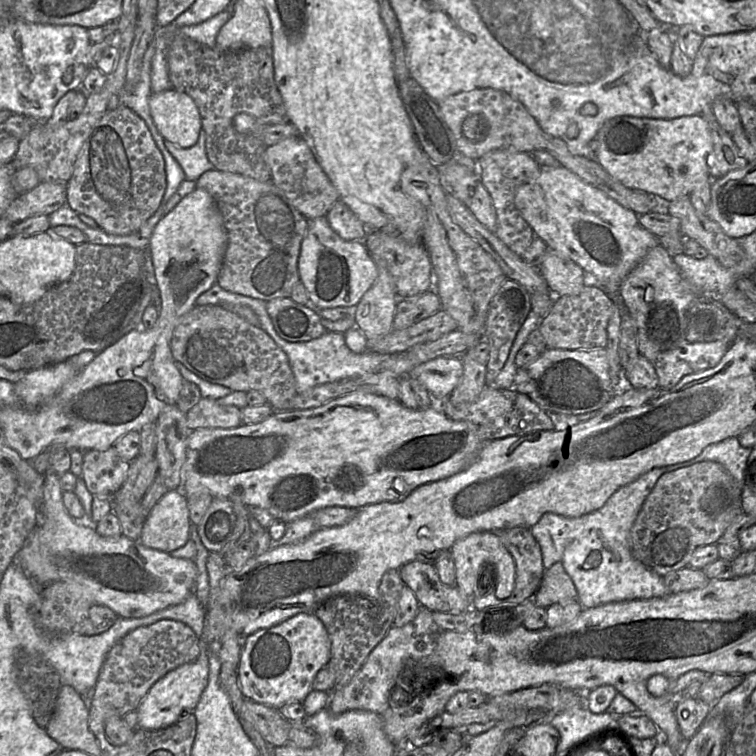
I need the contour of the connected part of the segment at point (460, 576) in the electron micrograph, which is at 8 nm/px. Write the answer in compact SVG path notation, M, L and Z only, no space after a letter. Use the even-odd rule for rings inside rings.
M481 531L471 533L459 540L457 540L451 548L454 558L456 582L455 585L460 593L467 598L473 598L478 586L478 580L483 589L482 581L488 573L494 570L496 573L495 595L499 599L506 599L509 597L514 589L516 566L515 561L510 552L505 548L501 541L501 537L497 532ZM487 566L491 568L485 569ZM480 574L482 575L480 577Z

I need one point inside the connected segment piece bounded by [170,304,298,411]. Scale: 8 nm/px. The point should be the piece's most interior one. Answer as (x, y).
(220, 347)

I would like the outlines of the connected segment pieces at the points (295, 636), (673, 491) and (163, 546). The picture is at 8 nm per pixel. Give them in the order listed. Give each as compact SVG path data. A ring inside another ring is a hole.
M299 613L270 628L258 629L242 642L238 663L238 681L246 699L279 707L289 702L302 702L313 690L312 684L319 670L326 667L331 656L331 641L323 622L313 614Z
M702 461L665 473L659 477L651 492L646 497L631 528L630 550L632 556L661 577L683 567L689 567L688 563L693 552L698 547L717 544L718 539L724 534L727 527L742 513L739 500L737 500L737 488L734 485L733 479L719 463ZM711 486L720 487L727 496L725 508L715 515L708 514L701 507L701 498Z
M181 489L167 491L146 518L139 541L146 547L170 553L190 538L187 499Z

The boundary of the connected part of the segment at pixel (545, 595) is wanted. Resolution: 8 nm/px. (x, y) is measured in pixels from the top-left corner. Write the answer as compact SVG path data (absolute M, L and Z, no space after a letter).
M561 563L544 571L539 588L533 597L536 606L548 608L555 603L578 600L576 587Z

